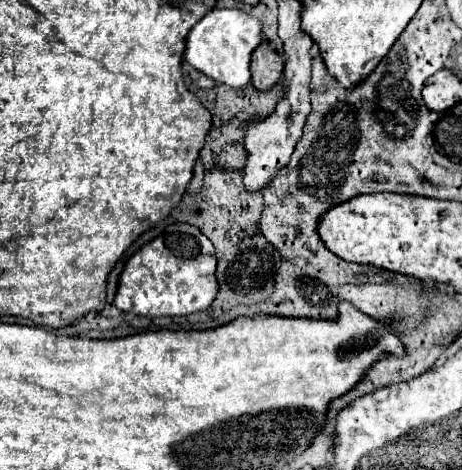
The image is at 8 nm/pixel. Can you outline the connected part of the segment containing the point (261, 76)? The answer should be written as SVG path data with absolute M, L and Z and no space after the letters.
M263 41L255 51L251 59L251 83L259 91L267 91L267 87L273 87L281 75L283 75L283 63L281 55L267 43Z

